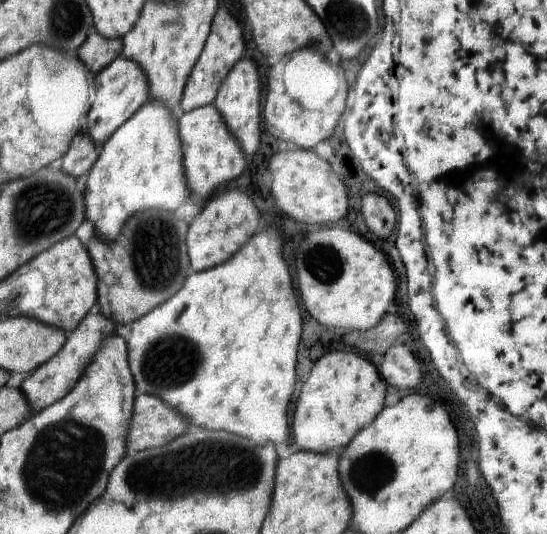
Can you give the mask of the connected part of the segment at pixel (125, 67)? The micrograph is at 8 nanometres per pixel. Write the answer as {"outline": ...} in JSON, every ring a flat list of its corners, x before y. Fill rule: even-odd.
{"outline":[[120,56,96,75,96,100,88,112,88,124,84,127,88,130,90,138,96,142,98,149,136,113,136,110,150,100,148,78,142,66,130,58]]}

